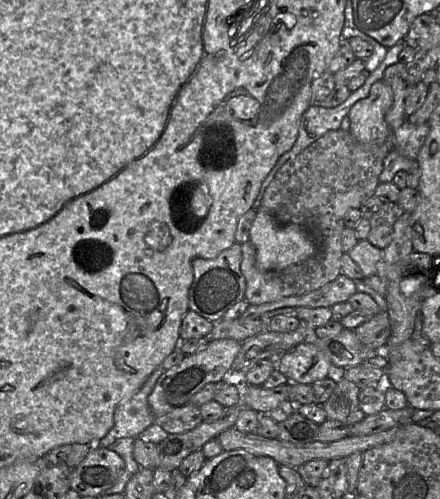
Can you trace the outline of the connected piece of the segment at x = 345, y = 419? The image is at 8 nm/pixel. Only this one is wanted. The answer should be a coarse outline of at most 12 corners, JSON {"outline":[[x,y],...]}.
{"outline":[[343,378],[322,405],[327,419],[352,426],[365,414],[360,388]]}

